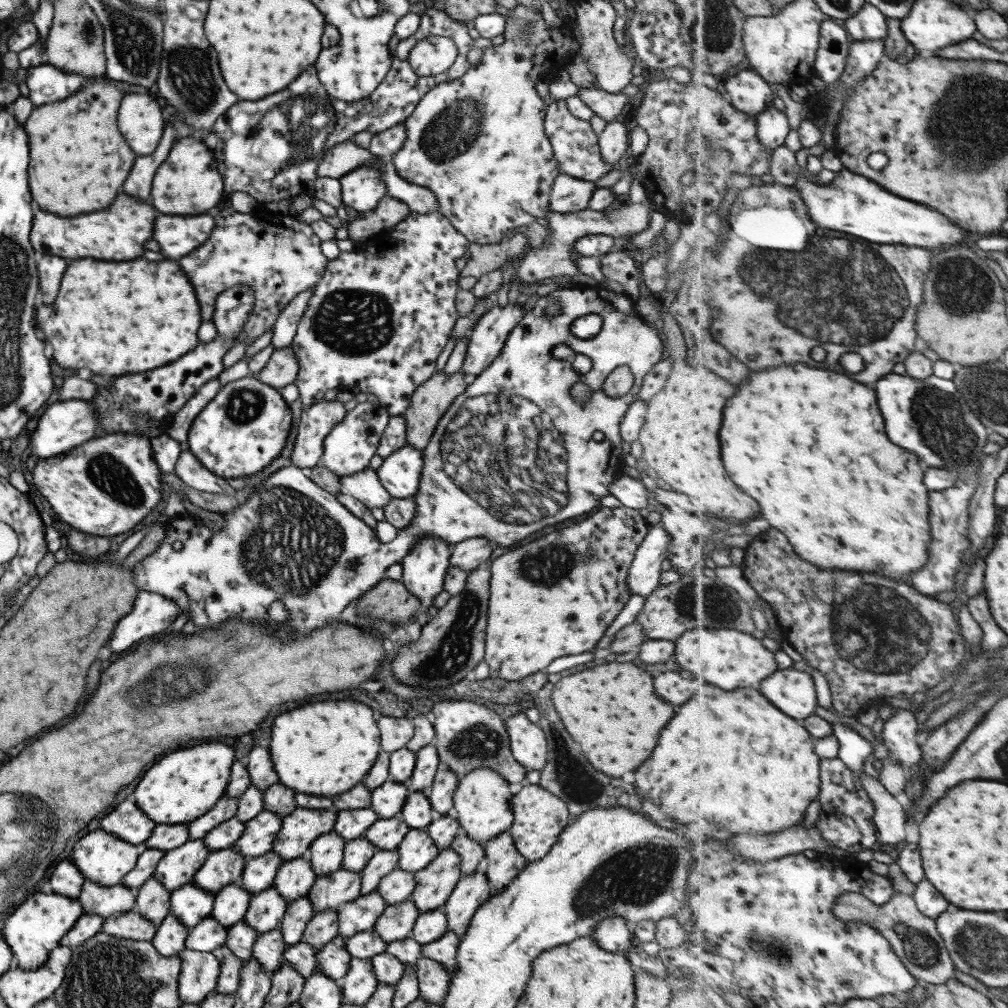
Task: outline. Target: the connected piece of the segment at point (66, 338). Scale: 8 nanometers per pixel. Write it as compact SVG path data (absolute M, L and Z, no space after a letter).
M75 260L73 264L69 264L63 272L61 278L61 286L59 292L53 300L51 306L37 306L35 308L35 332L37 338L47 342L51 346L51 358L55 364L59 364L61 368L89 368L93 374L105 374L105 376L121 376L127 372L145 372L145 370L153 370L157 366L169 364L173 360L177 360L179 356L183 356L185 352L189 352L195 344L197 344L197 328L199 328L201 320L199 320L199 306L193 294L193 288L189 284L189 280L183 276L183 272L179 270L177 264L169 262L169 260L161 260L161 262L147 262L147 260L129 260L129 262L97 262L97 260Z

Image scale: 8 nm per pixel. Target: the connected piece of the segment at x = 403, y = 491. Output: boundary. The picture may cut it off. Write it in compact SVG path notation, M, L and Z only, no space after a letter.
M405 445L382 459L375 472L390 497L407 498L416 493L422 466L422 451Z

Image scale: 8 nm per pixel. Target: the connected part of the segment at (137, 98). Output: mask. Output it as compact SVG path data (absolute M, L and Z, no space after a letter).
M152 92L123 95L117 109L117 128L137 156L151 154L160 141L165 123Z

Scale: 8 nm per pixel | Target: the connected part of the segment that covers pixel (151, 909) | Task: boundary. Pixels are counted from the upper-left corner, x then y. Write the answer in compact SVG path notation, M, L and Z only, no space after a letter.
M149 878L134 893L132 909L157 928L170 912L170 892L157 879Z

